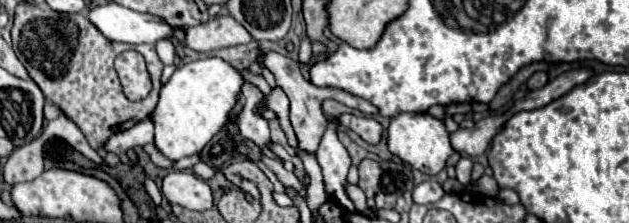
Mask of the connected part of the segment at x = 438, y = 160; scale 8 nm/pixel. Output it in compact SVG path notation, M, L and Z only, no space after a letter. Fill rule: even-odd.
M416 113L416 115L396 115L390 121L388 127L388 151L398 157L400 161L408 163L412 169L418 169L426 175L436 175L444 169L446 159L454 153L448 131L442 121L434 119L428 113Z

